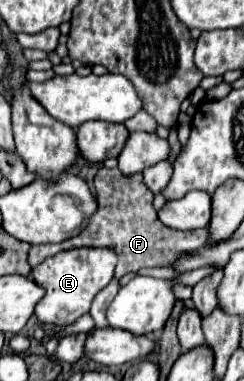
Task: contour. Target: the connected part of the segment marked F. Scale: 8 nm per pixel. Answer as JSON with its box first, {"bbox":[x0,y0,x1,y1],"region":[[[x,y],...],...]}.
{"bbox":[30,167,208,279],"region":[[[102,167],[94,177],[94,189],[96,189],[96,203],[98,209],[92,215],[92,221],[88,221],[86,229],[82,229],[80,235],[56,243],[56,245],[32,245],[30,249],[30,265],[40,265],[46,257],[56,255],[66,249],[74,247],[110,247],[118,253],[118,271],[116,279],[124,277],[126,273],[134,273],[142,267],[168,267],[176,257],[184,253],[192,253],[204,245],[208,239],[208,229],[194,229],[194,231],[176,231],[168,229],[160,223],[156,209],[152,207],[152,191],[146,189],[142,181],[142,173],[134,175],[122,175],[118,169],[106,169]]]}

